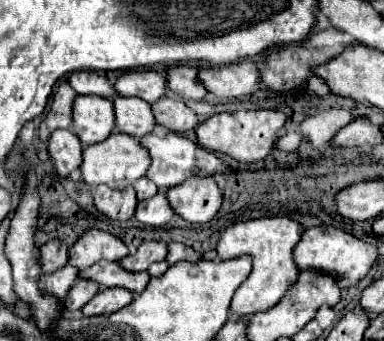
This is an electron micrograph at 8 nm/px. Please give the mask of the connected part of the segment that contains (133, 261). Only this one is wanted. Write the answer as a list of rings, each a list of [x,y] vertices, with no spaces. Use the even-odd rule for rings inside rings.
[[[143,241],[135,255],[123,257],[119,263],[127,271],[145,271],[153,261],[161,261],[167,255],[167,243],[163,241]]]

